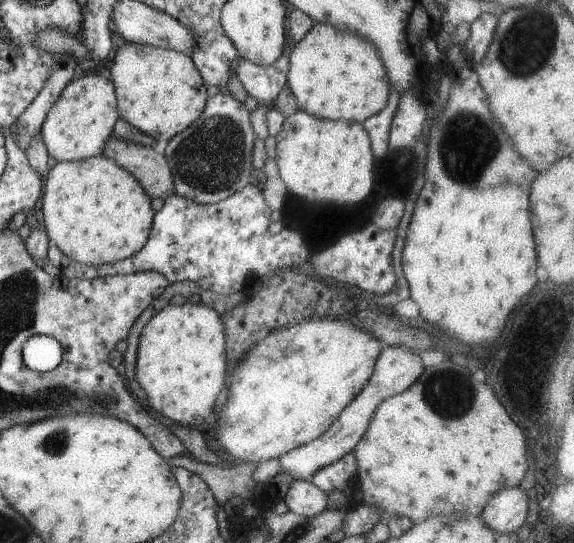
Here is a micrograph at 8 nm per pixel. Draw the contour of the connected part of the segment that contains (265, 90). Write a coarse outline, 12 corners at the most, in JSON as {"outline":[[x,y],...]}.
{"outline":[[292,45],[265,67],[239,60],[247,95],[272,105],[286,86]]}

